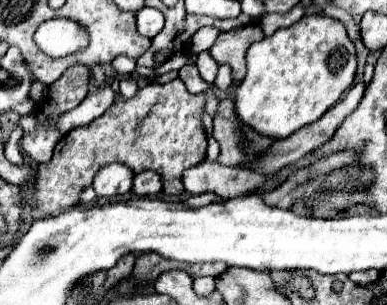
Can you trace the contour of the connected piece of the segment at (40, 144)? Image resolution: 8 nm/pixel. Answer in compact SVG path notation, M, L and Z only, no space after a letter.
M47 127L45 131L39 131L39 133L33 133L33 135L23 135L21 139L21 145L23 145L23 151L37 163L45 163L51 159L53 155L53 147L55 143L59 141L59 133L51 127Z

